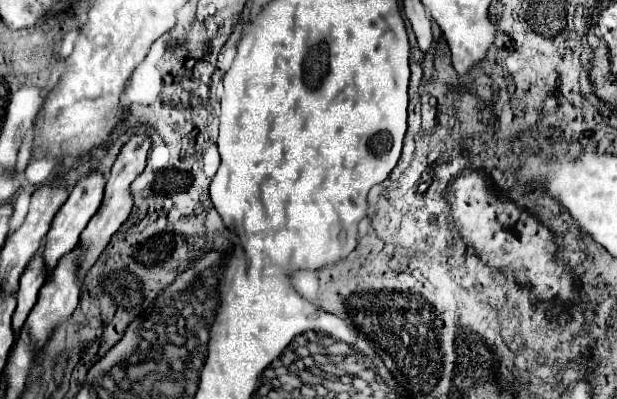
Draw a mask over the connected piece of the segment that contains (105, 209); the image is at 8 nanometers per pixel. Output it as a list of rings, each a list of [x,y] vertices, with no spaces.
[[[135,135],[127,145],[123,145],[113,169],[111,169],[111,175],[109,175],[109,181],[105,185],[105,197],[103,197],[103,203],[99,207],[99,211],[93,215],[91,223],[87,225],[87,231],[83,231],[81,235],[81,241],[79,241],[79,261],[77,261],[77,271],[81,275],[85,275],[93,263],[99,259],[99,255],[103,253],[103,249],[107,247],[111,235],[121,227],[121,223],[129,217],[131,213],[131,207],[133,207],[133,199],[131,195],[127,193],[129,185],[135,181],[135,177],[145,169],[145,161],[147,161],[147,153],[151,149],[151,139],[147,135]]]

